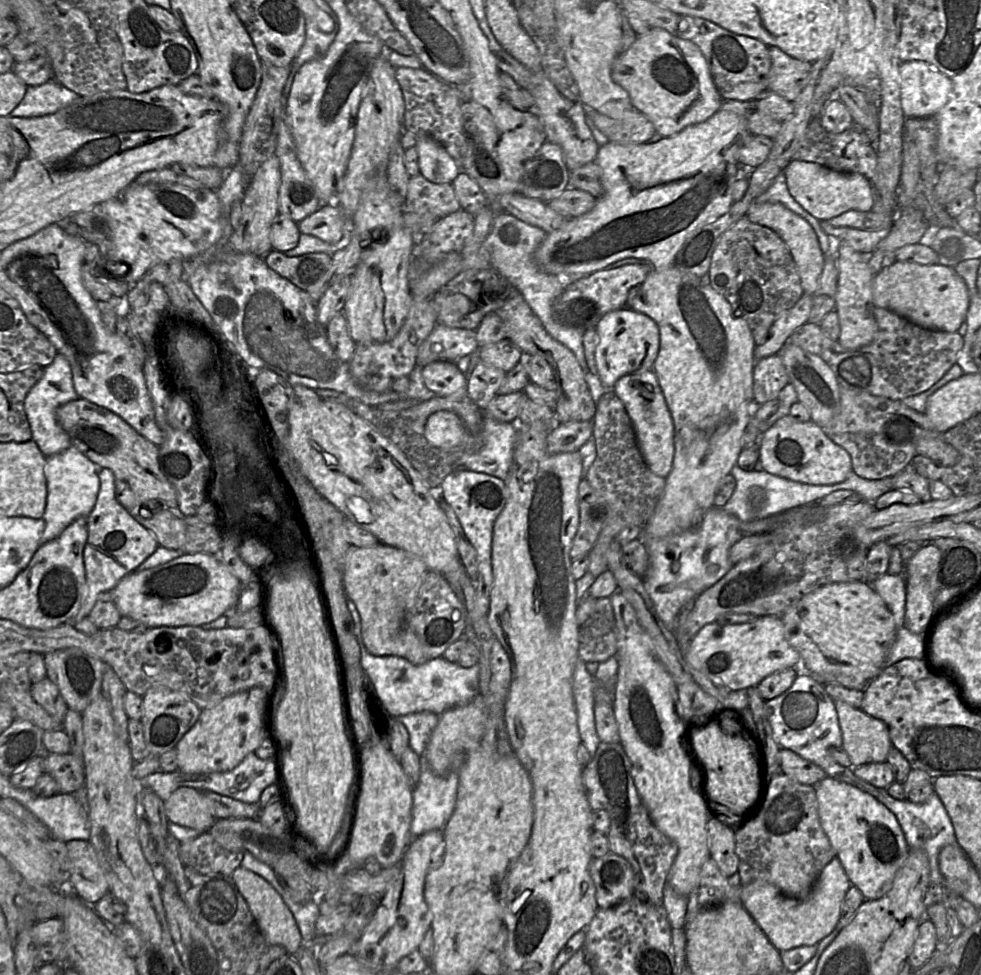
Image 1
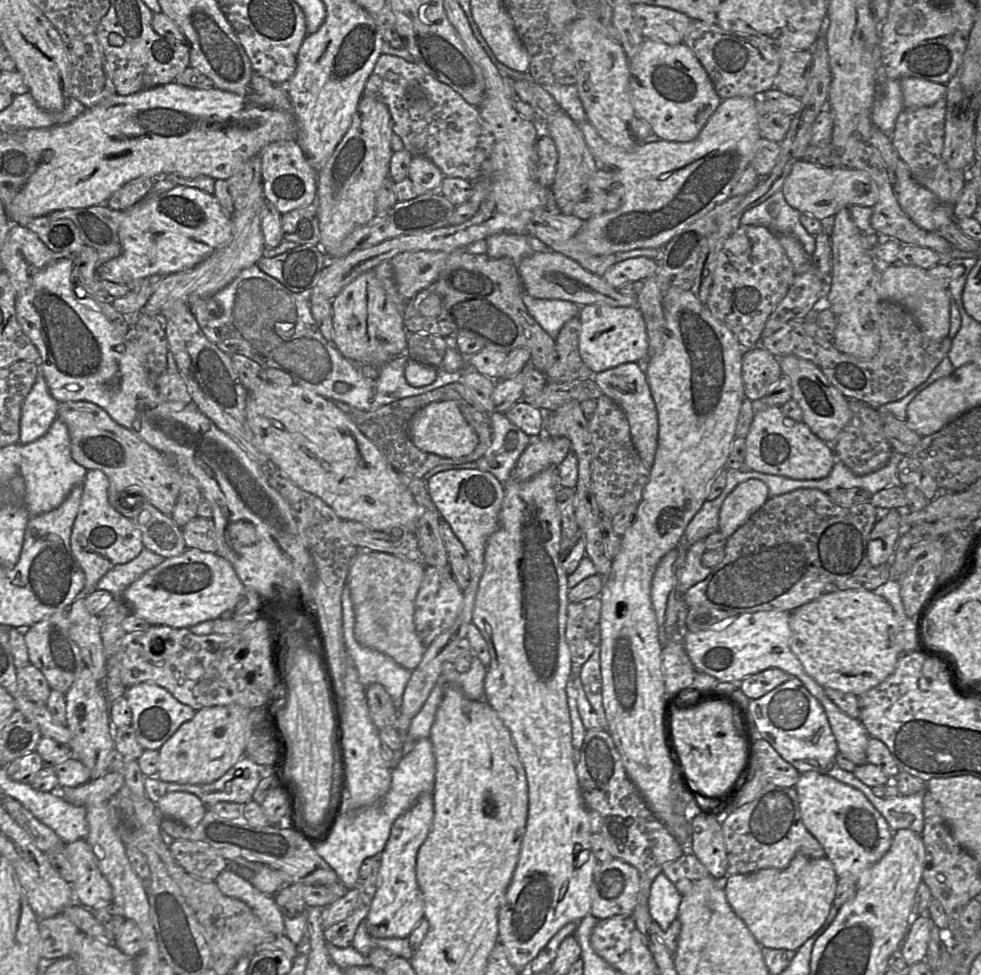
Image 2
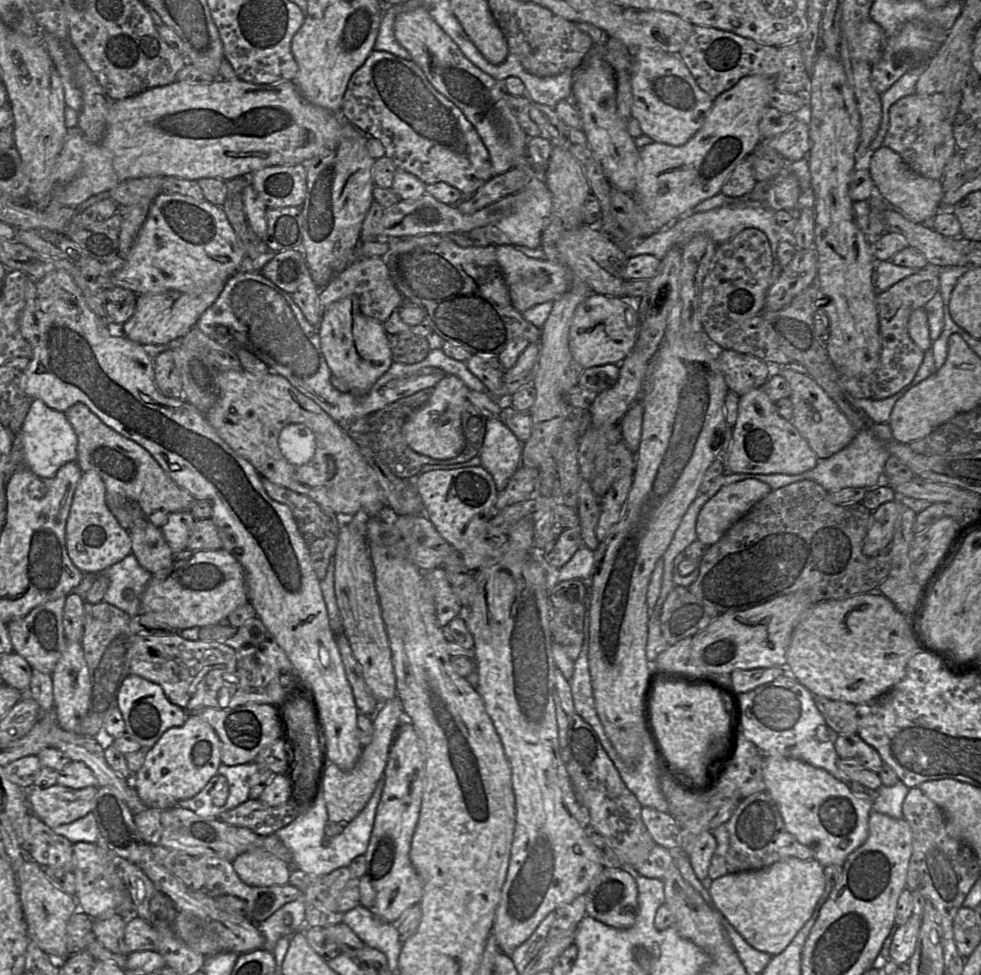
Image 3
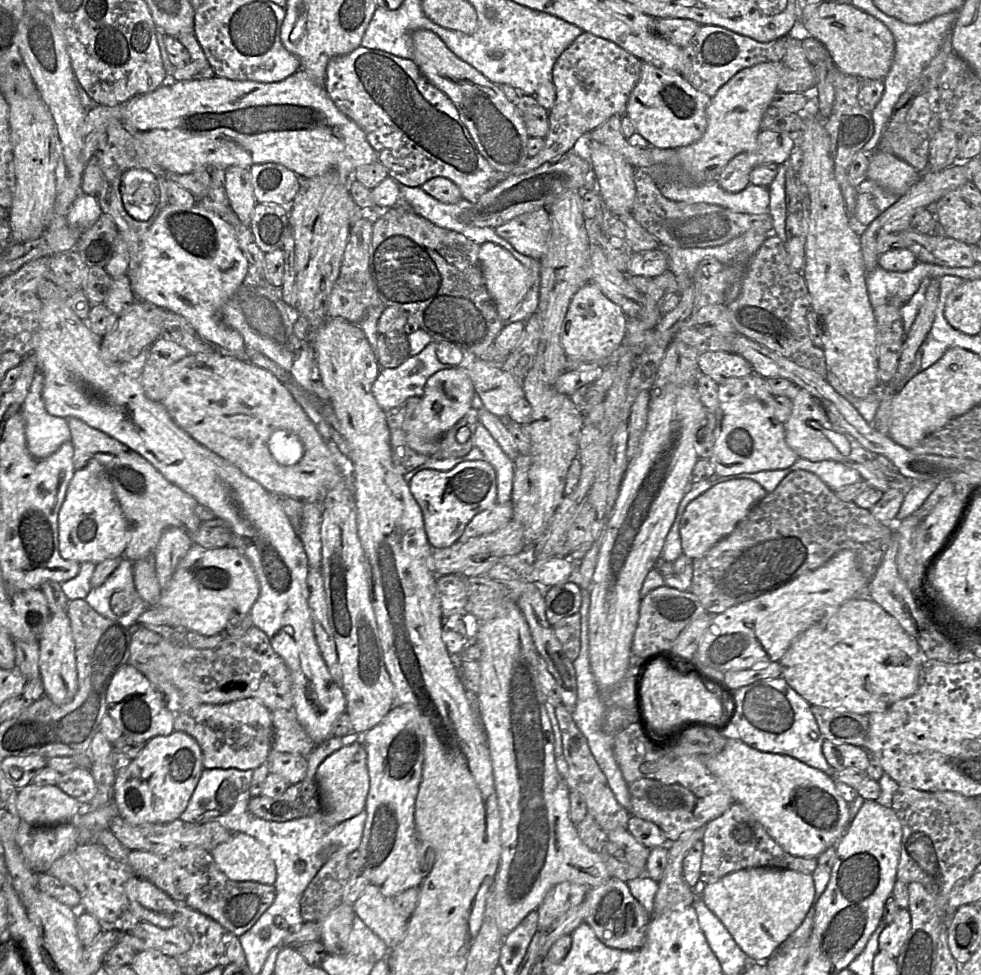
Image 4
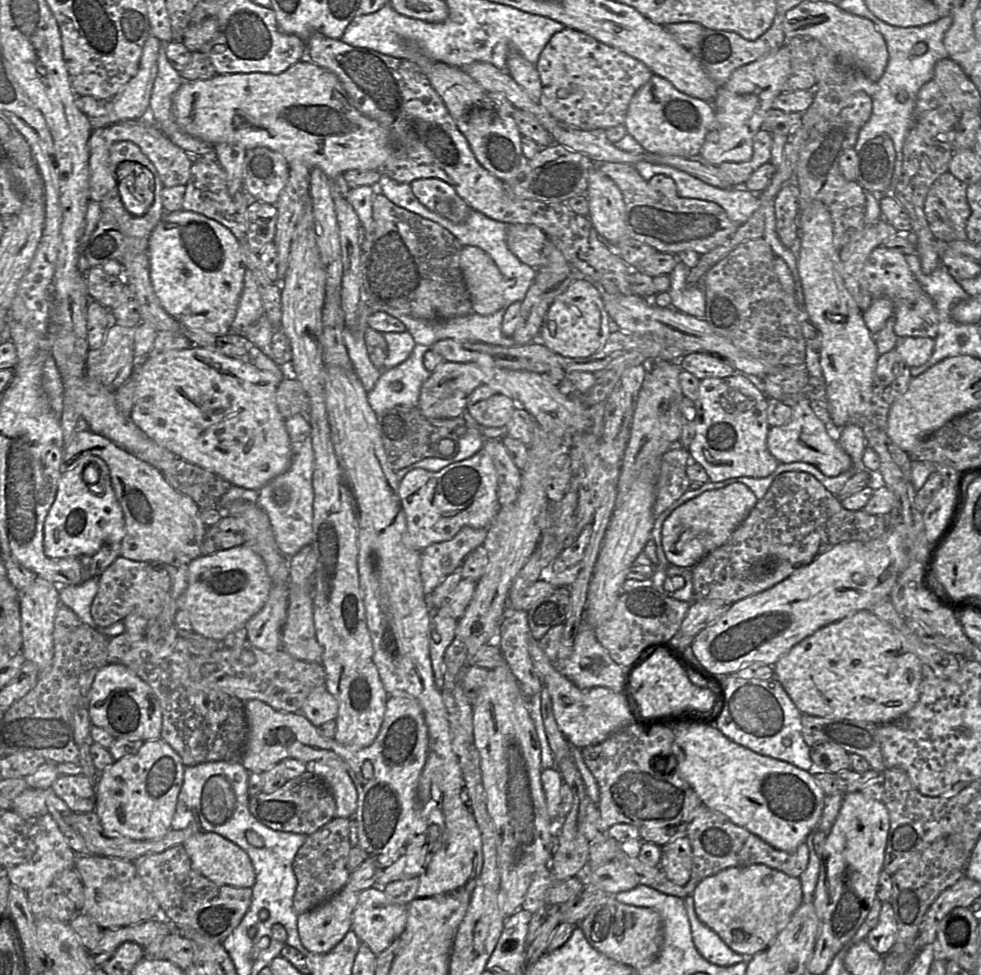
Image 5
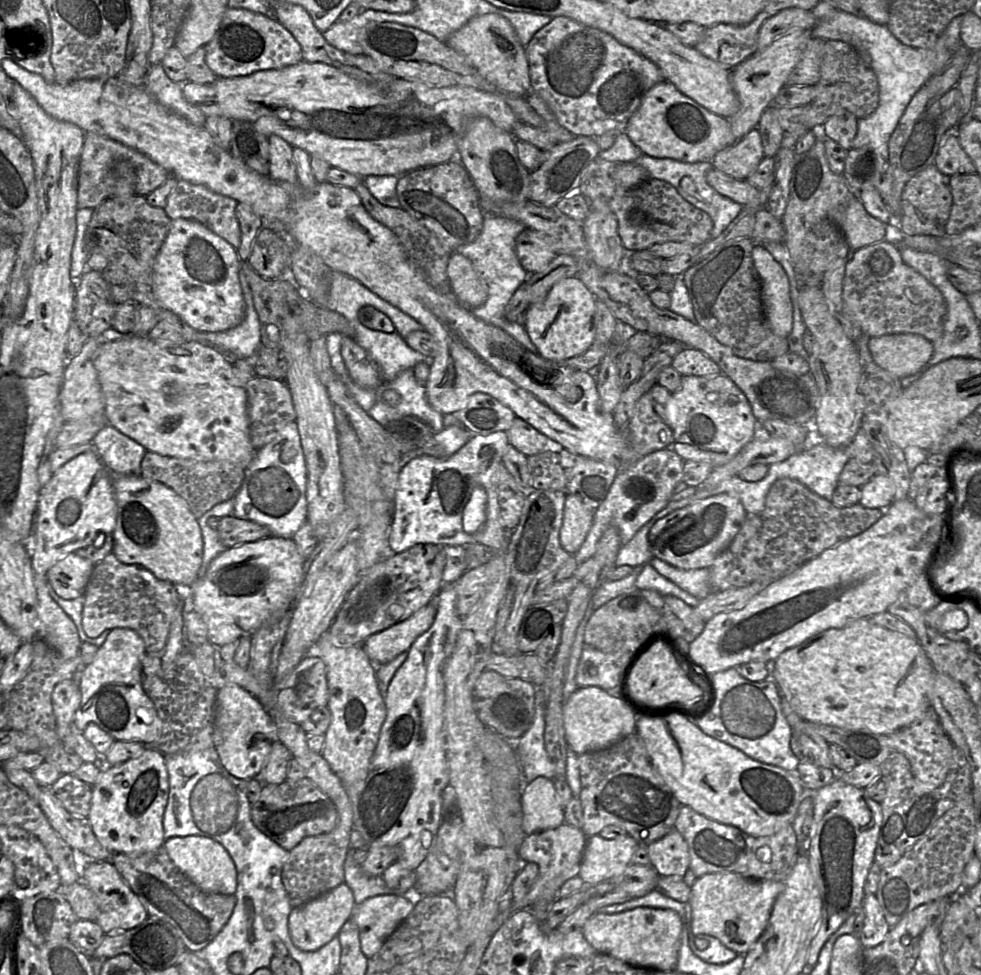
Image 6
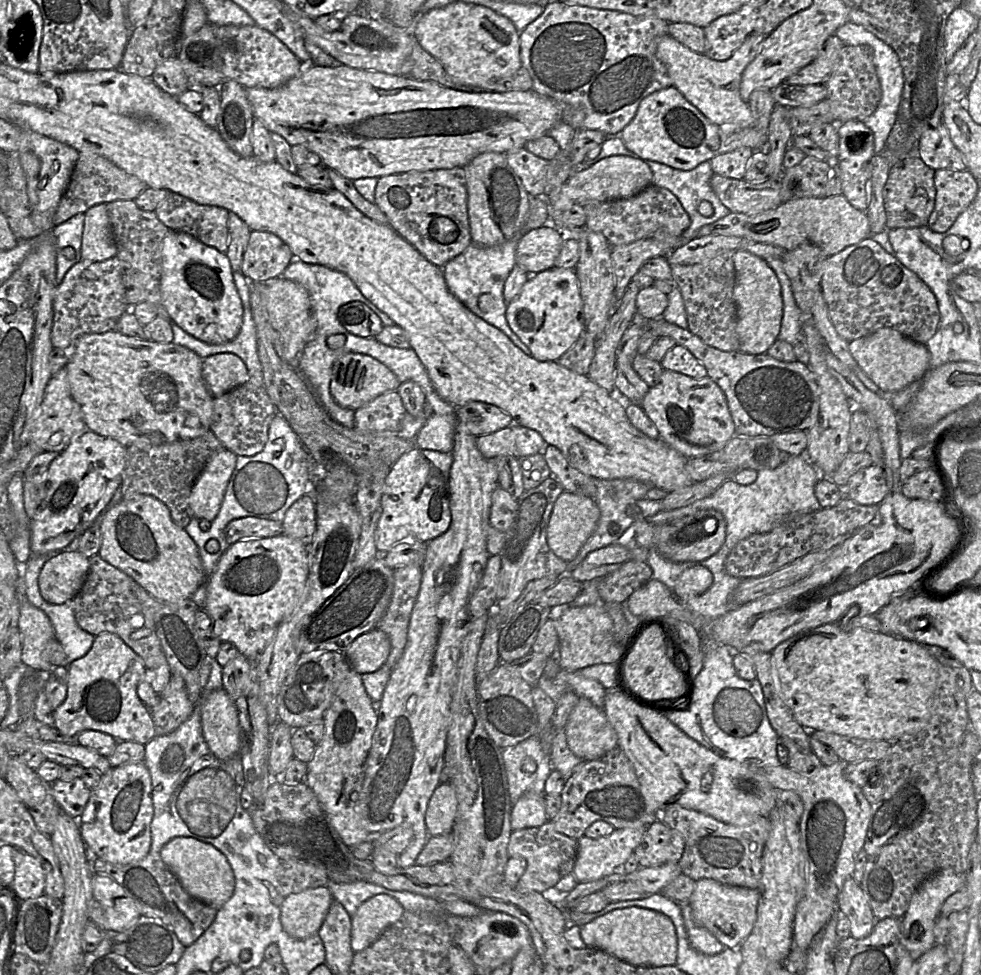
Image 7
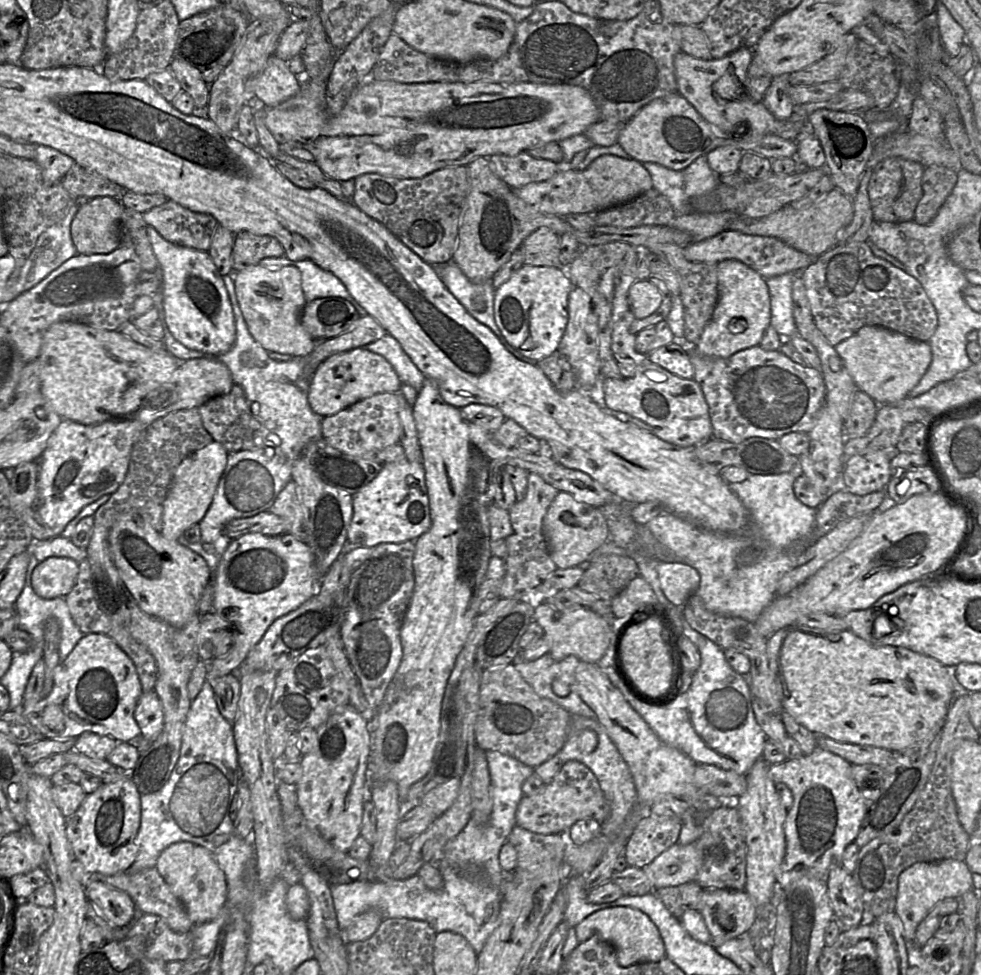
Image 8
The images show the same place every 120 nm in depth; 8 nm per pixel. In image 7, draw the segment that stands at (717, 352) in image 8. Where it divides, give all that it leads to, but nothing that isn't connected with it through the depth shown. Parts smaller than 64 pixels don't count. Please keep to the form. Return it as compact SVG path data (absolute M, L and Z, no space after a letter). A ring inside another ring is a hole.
M736 251L733 259L736 276L733 298L737 310L739 351L745 354L767 353L779 338L783 318L783 297L779 279L765 259L748 251Z

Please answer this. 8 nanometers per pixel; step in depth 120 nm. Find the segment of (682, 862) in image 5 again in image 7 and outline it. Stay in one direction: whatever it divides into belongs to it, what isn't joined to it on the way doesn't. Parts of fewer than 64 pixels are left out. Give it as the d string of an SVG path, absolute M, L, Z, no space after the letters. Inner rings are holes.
M655 820L645 830L634 850L640 867L678 863L685 849L682 836L661 820Z

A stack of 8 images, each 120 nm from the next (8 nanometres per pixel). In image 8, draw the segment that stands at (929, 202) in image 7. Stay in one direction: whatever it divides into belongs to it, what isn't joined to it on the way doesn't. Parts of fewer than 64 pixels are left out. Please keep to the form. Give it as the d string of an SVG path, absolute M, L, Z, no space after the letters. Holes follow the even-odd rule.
M894 157L883 160L872 169L868 196L876 222L903 223L914 220L916 207L922 197L922 176L925 167L915 161Z

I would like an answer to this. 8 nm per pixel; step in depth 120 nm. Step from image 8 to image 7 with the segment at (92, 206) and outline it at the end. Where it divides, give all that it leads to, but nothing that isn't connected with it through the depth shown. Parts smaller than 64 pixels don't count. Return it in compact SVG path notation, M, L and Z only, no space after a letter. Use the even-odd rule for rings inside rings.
M107 204L95 205L84 215L82 260L101 262L115 257L117 247L107 213Z

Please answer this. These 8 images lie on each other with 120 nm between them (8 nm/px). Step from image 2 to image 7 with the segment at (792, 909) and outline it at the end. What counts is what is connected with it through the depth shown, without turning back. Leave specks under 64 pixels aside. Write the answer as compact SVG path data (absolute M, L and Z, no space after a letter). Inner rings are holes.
M703 878L695 881L689 905L698 925L707 929L725 947L738 949L753 929L759 899L759 889L729 886L713 879Z

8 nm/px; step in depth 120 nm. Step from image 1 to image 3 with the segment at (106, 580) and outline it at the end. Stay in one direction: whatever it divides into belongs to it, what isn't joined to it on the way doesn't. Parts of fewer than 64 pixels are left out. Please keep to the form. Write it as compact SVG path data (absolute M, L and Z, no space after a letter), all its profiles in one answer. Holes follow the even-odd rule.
M94 471L82 472L76 486L66 521L65 542L71 561L83 573L101 574L131 553L130 534L108 508L105 483Z

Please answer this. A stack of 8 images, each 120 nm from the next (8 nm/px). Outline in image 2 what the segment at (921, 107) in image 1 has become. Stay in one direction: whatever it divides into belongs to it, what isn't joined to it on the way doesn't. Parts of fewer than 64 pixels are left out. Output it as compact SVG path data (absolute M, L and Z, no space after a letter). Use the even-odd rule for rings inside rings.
M904 77L900 79L905 108L921 108L932 106L944 100L946 84L928 81L917 77Z

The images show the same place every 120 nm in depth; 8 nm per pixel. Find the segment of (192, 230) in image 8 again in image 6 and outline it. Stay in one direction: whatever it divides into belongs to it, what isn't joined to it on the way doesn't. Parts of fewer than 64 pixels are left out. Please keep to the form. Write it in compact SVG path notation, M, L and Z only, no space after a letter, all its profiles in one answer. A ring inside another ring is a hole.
M179 180L177 186L167 198L164 211L172 221L183 218L201 223L226 240L235 249L238 249L241 243L241 230L236 218L238 204L233 198L215 193L204 185Z

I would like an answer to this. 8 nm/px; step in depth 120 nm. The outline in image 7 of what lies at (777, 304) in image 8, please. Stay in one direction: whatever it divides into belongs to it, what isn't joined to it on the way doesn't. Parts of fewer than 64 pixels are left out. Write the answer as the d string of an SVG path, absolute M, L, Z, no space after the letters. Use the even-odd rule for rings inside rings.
M773 258L767 260L767 262L779 279L783 297L783 318L779 338L793 345L799 339L802 331L803 314L795 302L783 259Z

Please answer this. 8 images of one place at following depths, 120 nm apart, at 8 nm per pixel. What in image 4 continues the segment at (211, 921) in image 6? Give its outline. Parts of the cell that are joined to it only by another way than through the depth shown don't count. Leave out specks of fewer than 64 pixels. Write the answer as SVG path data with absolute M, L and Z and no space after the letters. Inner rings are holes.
M185 848L167 855L155 870L154 885L173 900L183 902L186 906L210 917L222 927L240 937L245 934L272 905L276 897L274 885L265 885L253 881L237 882L230 880L216 865L211 853L199 848Z

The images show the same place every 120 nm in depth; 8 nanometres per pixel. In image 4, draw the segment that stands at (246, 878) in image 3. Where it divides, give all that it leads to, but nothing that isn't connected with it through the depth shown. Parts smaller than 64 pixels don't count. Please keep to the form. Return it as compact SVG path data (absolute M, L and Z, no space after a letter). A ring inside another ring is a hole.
M234 833L226 842L216 846L211 855L218 868L230 879L237 882L253 881L274 885L277 871L267 848L254 837L244 833Z

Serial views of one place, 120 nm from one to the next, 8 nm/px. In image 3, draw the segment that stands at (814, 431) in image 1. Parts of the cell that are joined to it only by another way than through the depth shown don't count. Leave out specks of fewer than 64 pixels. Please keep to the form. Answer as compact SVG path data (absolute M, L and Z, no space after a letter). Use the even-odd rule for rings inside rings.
M756 388L740 396L735 425L732 428L725 425L715 433L724 438L724 465L731 473L796 475L812 470L819 460L792 422L780 416L764 388Z

